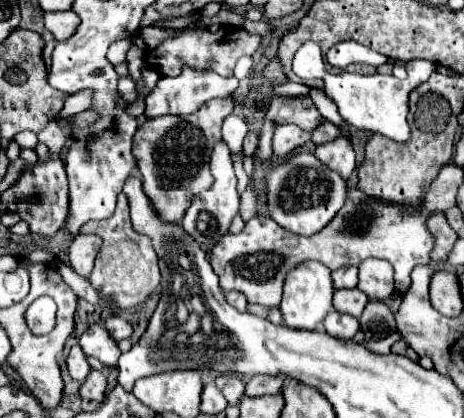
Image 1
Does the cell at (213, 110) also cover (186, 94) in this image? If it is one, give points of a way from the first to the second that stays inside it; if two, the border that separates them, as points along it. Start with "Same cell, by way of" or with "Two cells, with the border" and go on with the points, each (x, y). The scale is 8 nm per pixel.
Two cells, with the border (147, 118), (161, 117), (167, 114), (189, 115), (201, 109), (212, 99), (231, 98)

